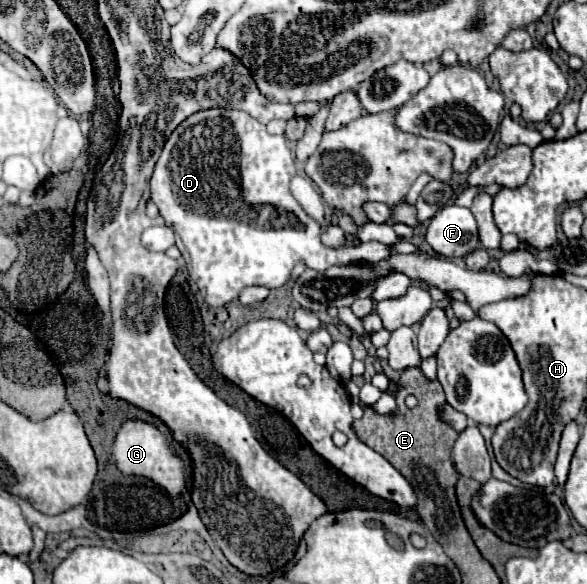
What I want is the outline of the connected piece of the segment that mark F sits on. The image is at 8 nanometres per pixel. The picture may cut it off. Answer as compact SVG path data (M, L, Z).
M448 205L430 219L424 239L438 255L464 257L478 247L476 219L466 207Z

